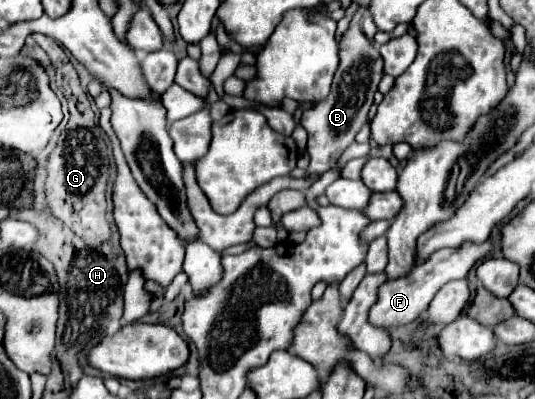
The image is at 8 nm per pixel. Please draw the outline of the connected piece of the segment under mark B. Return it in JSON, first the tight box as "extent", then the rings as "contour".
{"extent":[301,20,383,174],"contour":[[[353,20],[347,28],[347,32],[339,40],[339,66],[333,76],[331,92],[325,100],[315,102],[311,108],[303,110],[301,126],[309,134],[307,152],[311,156],[311,164],[307,168],[307,174],[323,174],[325,170],[331,170],[343,150],[355,140],[355,134],[359,128],[367,122],[367,112],[373,104],[373,94],[377,92],[377,84],[383,76],[383,58],[379,54],[379,48],[373,40],[369,40],[359,20]]]}

